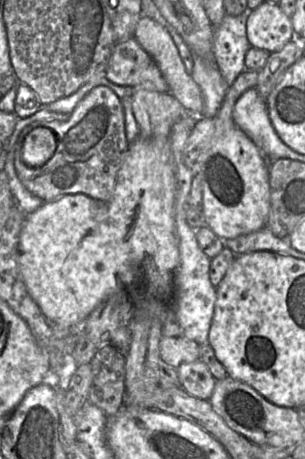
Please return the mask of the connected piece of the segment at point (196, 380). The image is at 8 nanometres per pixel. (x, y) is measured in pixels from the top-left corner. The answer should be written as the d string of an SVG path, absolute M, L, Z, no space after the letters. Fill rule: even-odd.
M198 359L177 368L181 387L193 397L210 401L216 381L207 365Z

